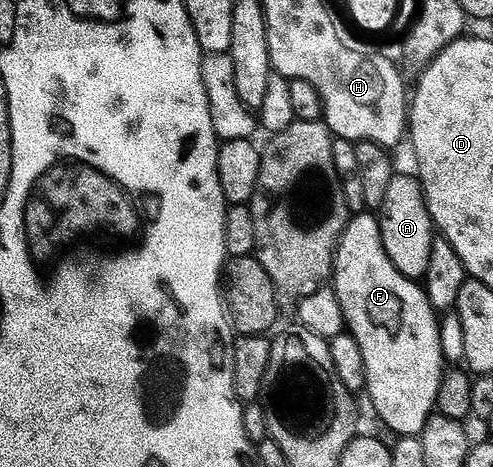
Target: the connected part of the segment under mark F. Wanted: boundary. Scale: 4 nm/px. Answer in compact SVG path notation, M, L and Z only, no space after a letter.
M372 211L354 215L349 221L337 246L331 280L345 311L348 331L359 342L359 350L363 350L363 366L367 366L367 397L378 418L391 431L398 432L398 437L420 437L425 423L437 407L437 395L446 371L445 352L441 349L441 324L437 321L439 313L431 306L424 287L418 281L399 274L395 262L387 258L387 250L381 241L381 222Z

